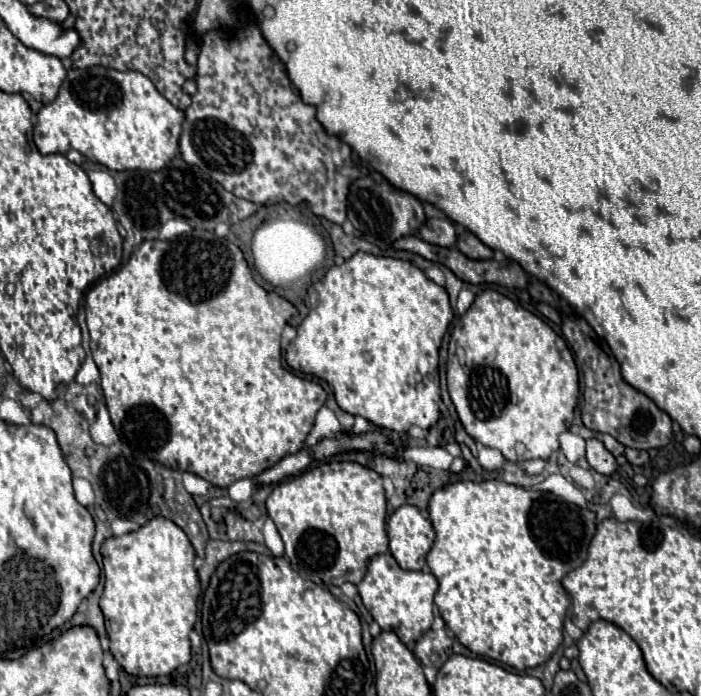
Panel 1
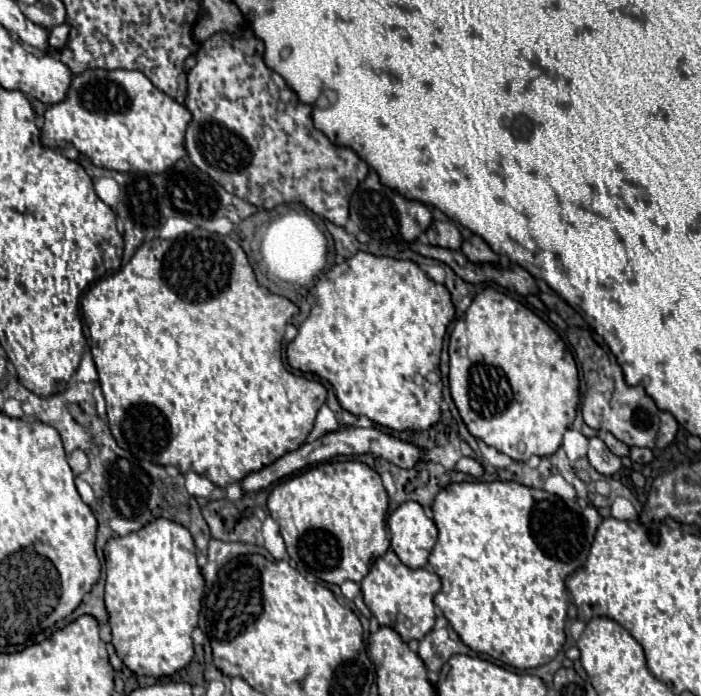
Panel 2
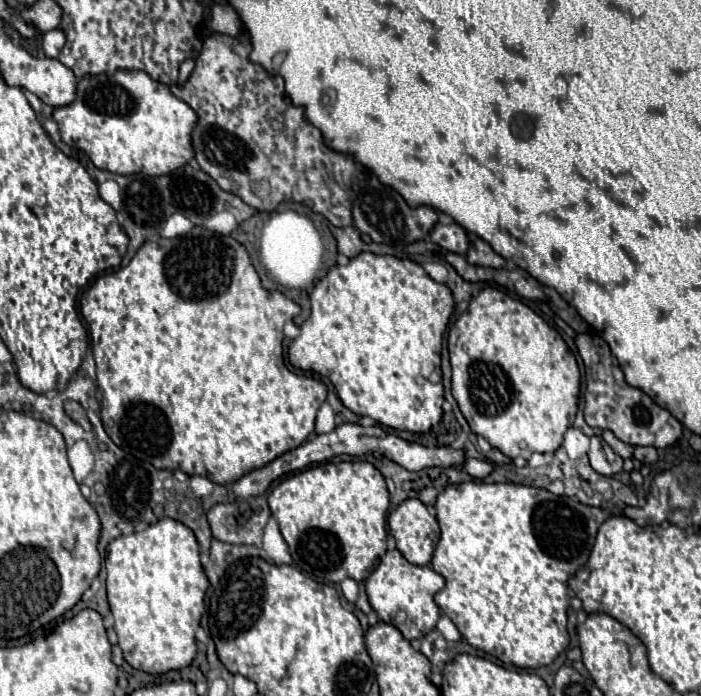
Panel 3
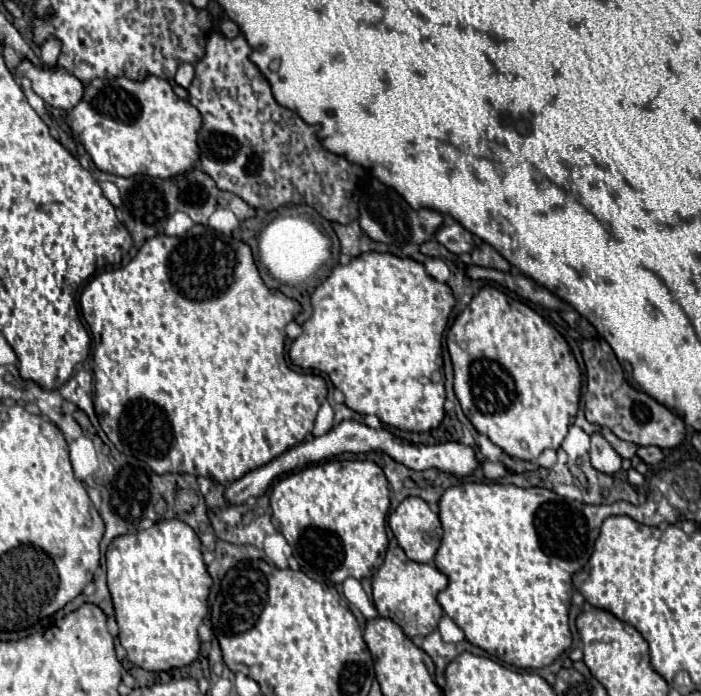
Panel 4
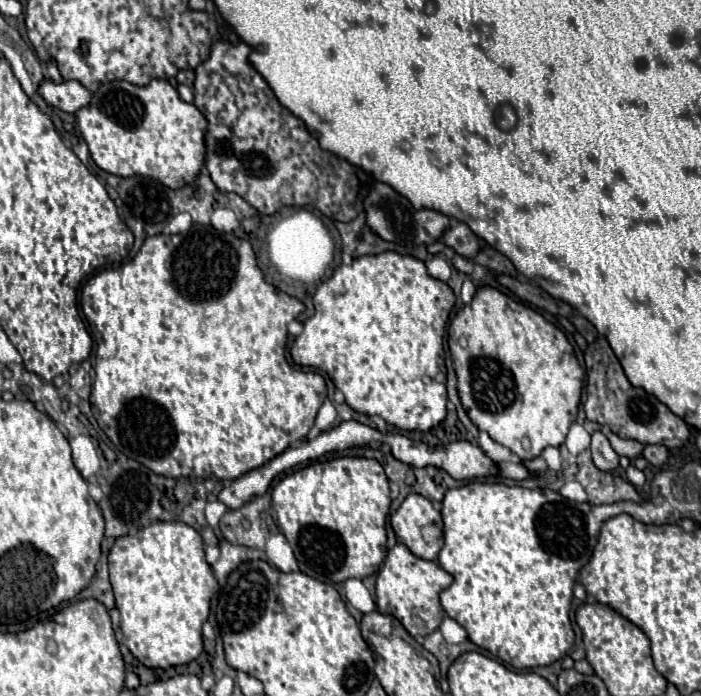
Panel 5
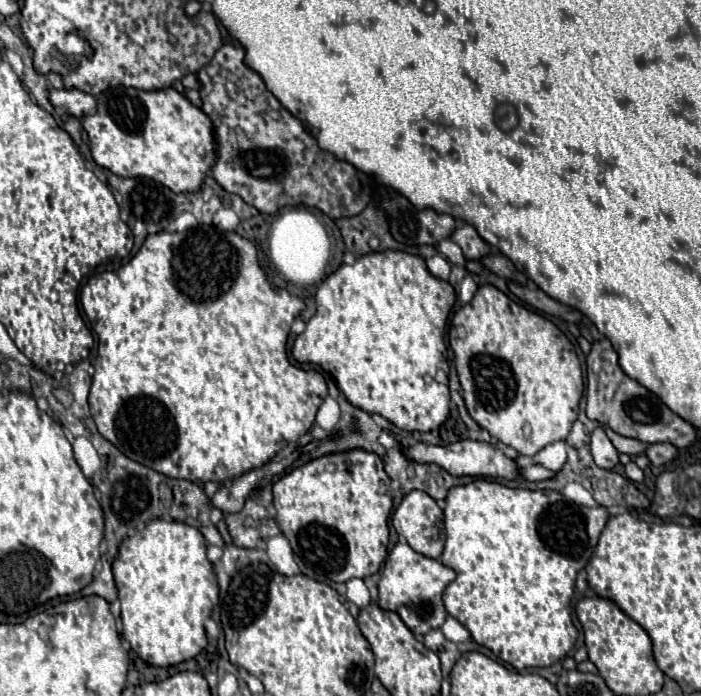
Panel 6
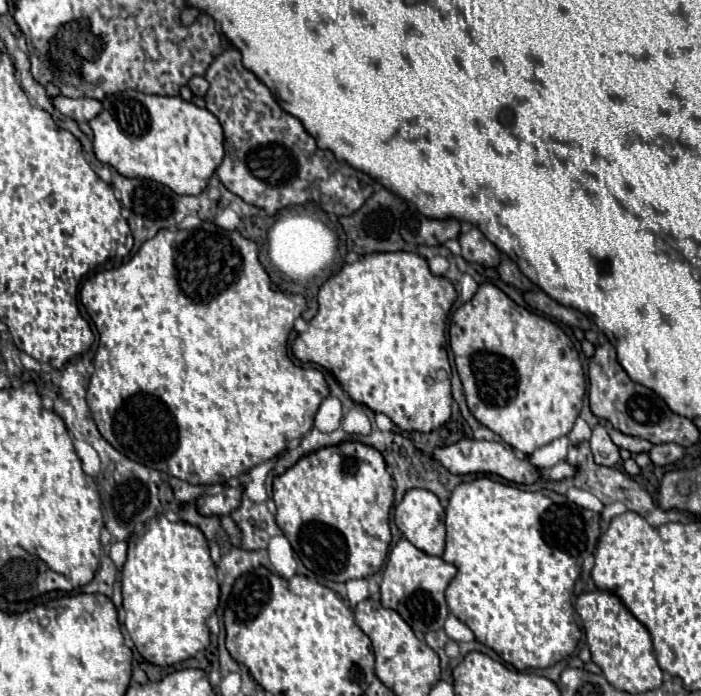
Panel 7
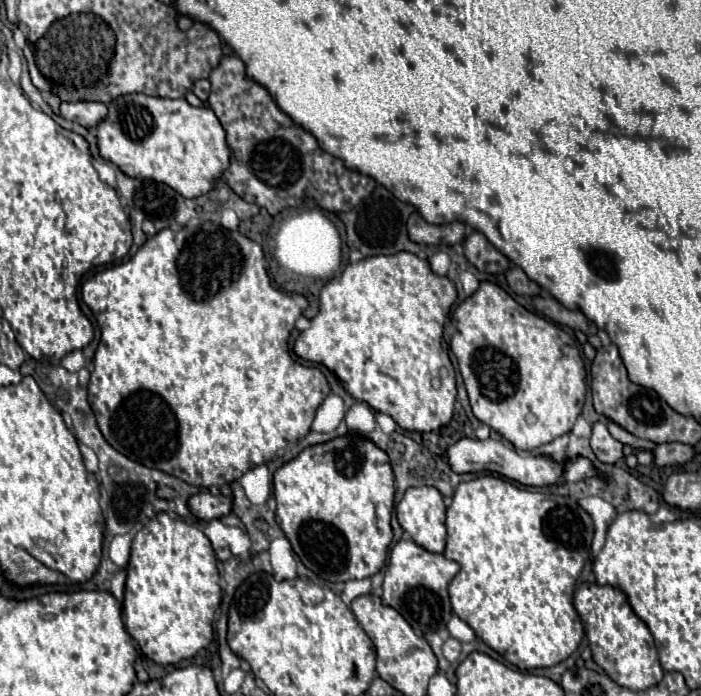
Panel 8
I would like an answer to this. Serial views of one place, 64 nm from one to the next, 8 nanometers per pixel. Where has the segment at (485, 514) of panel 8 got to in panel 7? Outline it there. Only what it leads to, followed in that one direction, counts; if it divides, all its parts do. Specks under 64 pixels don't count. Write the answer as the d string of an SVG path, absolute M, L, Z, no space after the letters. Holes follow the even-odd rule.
M476 478L472 482L464 482L458 484L448 500L448 506L445 508L446 527L446 544L442 560L454 564L458 568L458 574L454 576L454 580L448 586L446 592L446 602L448 602L448 610L450 614L454 614L460 622L464 622L476 636L478 642L486 644L488 648L492 648L504 662L512 664L516 670L542 669L548 666L554 666L556 662L560 662L562 658L566 658L568 654L574 652L578 640L580 640L580 628L574 622L574 610L572 610L572 598L574 598L574 584L580 576L580 568L582 562L594 554L596 550L596 542L600 538L600 514L592 512L592 510L584 510L580 506L576 506L574 502L570 502L566 496L562 494L546 494L546 492L530 492L514 488L514 486L506 486L500 484L496 480L490 478Z

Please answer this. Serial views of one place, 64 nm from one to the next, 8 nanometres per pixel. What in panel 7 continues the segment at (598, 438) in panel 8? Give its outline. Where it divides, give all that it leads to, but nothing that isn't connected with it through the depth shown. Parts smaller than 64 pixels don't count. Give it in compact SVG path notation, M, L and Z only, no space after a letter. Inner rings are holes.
M596 426L590 438L590 446L592 446L592 454L596 464L600 466L616 466L620 462L620 450L618 446L610 440L608 432L604 426Z

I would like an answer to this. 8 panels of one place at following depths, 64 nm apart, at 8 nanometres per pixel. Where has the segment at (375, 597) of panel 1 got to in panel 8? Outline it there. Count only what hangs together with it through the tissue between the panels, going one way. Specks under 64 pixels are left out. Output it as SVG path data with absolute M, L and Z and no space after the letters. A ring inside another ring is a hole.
M402 538L392 550L382 584L382 602L390 608L396 608L404 620L420 634L436 632L446 626L452 616L448 600L448 584L458 574L460 566L452 560L446 560L442 554L432 554L410 538Z

